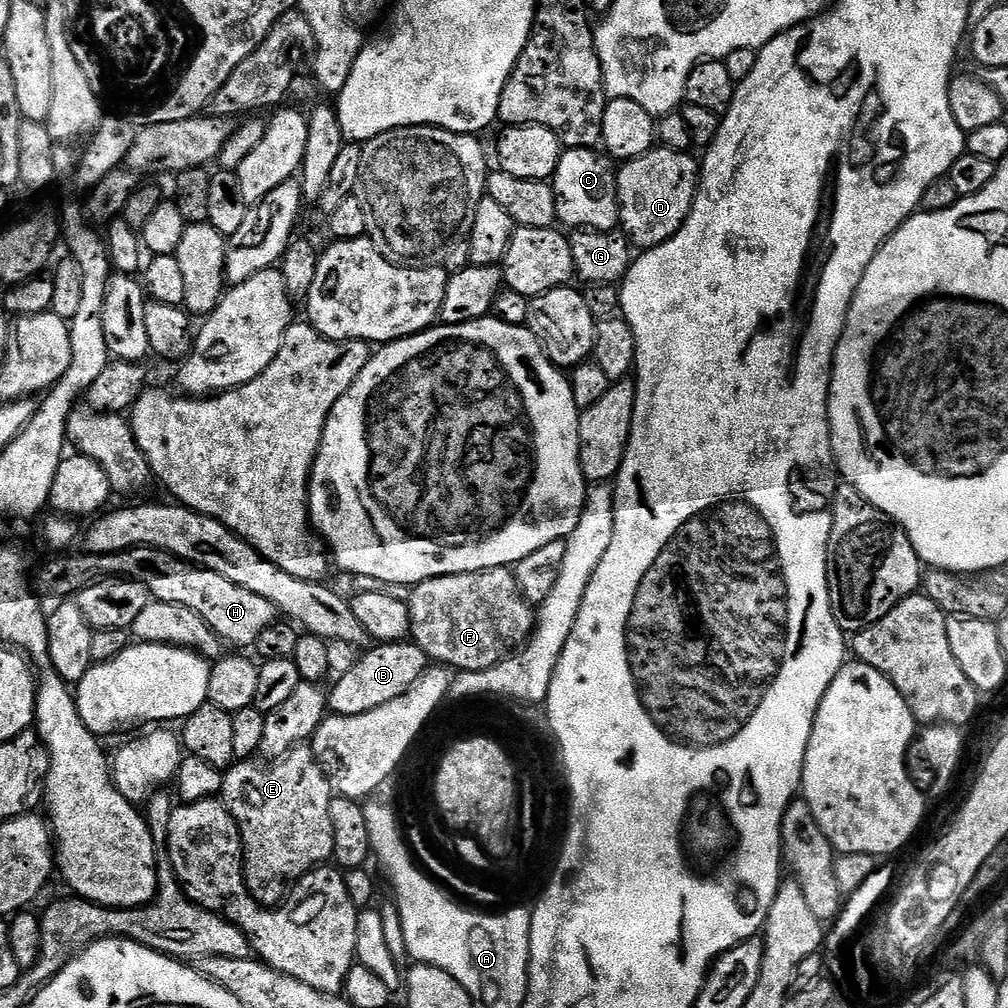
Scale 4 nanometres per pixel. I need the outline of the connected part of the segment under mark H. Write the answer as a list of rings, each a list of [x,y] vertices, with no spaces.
[[[131,548],[114,554],[94,554],[83,550],[77,551],[77,556],[72,554],[60,554],[57,560],[48,560],[40,568],[40,573],[35,573],[34,584],[45,597],[60,596],[56,598],[75,598],[86,586],[98,582],[101,578],[118,576],[125,580],[136,580],[148,591],[149,597],[162,602],[178,602],[178,606],[190,606],[194,614],[198,614],[214,630],[214,634],[224,641],[225,645],[234,647],[236,650],[248,650],[255,645],[258,634],[266,630],[266,626],[277,623],[278,613],[274,602],[266,602],[266,598],[254,594],[251,590],[244,590],[242,586],[236,586],[230,582],[230,578],[222,578],[222,574],[214,574],[214,570],[198,568],[195,564],[187,564],[177,556],[171,556],[157,548]]]

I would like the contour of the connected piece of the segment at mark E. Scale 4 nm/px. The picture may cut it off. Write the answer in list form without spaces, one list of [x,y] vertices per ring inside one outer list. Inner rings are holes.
[[[301,746],[299,748],[290,748],[288,753],[282,757],[273,759],[271,762],[237,762],[231,768],[224,772],[224,790],[222,799],[224,805],[236,820],[236,825],[240,831],[240,840],[244,844],[244,881],[248,884],[248,889],[252,897],[258,903],[265,906],[276,906],[289,895],[290,889],[295,885],[301,876],[312,871],[317,866],[324,866],[332,860],[332,851],[334,850],[334,826],[330,826],[330,802],[334,795],[328,776],[324,772],[319,760],[312,753],[311,747]]]

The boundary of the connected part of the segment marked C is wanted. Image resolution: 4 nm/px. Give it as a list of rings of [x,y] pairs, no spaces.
[[[570,148],[561,151],[556,173],[550,181],[556,195],[557,221],[568,230],[593,228],[599,232],[613,231],[620,222],[617,171],[612,157],[596,148]]]

